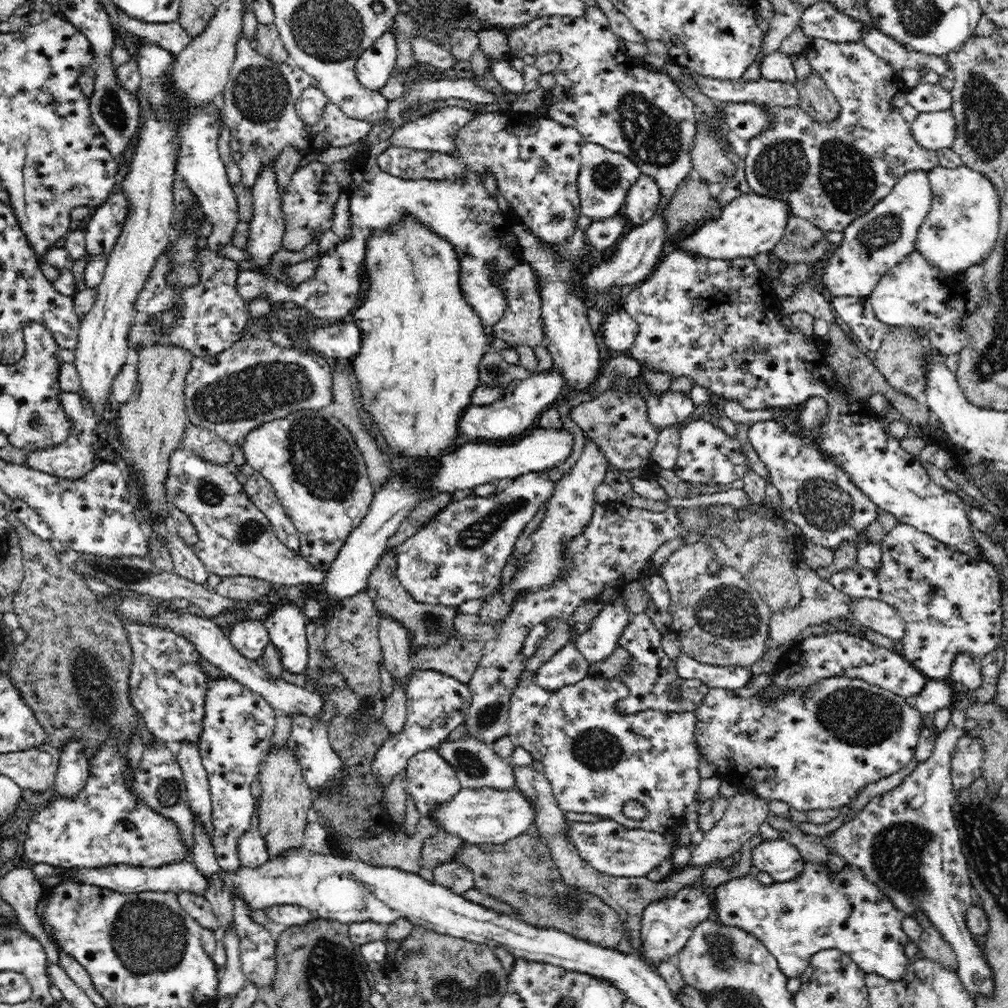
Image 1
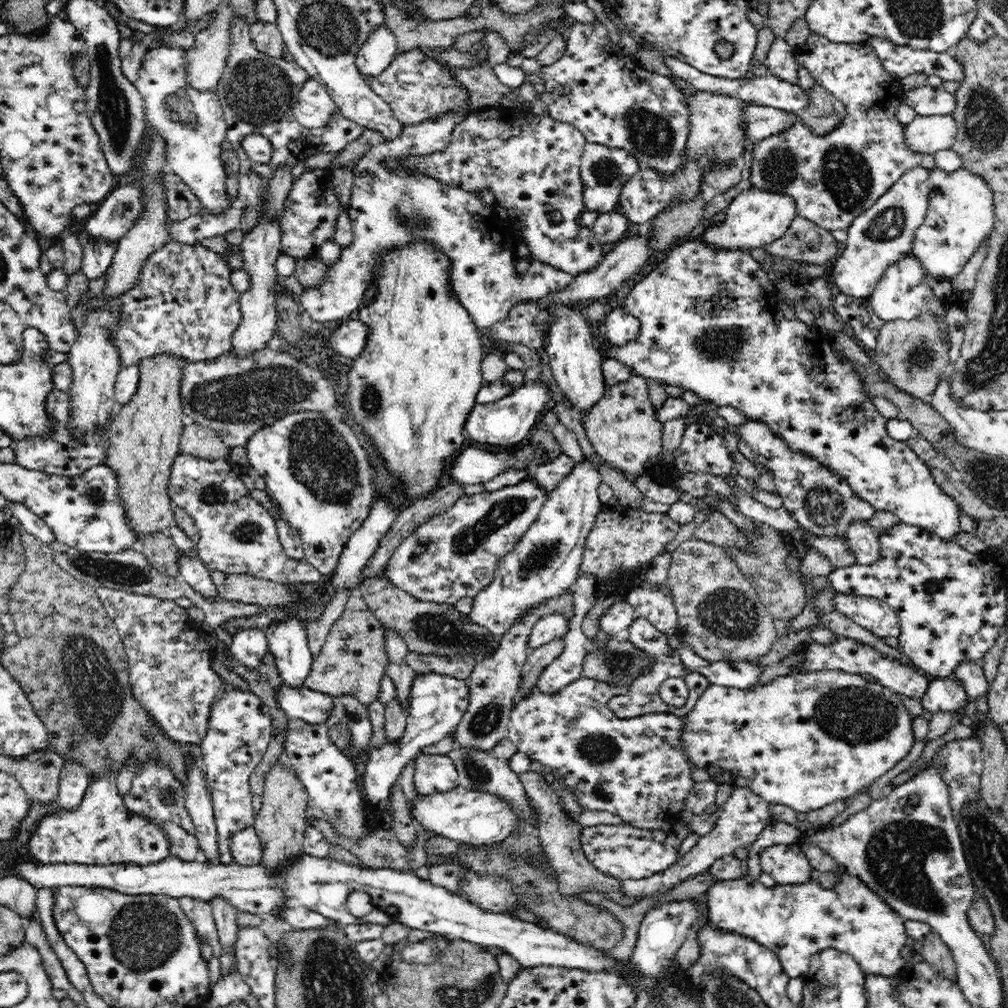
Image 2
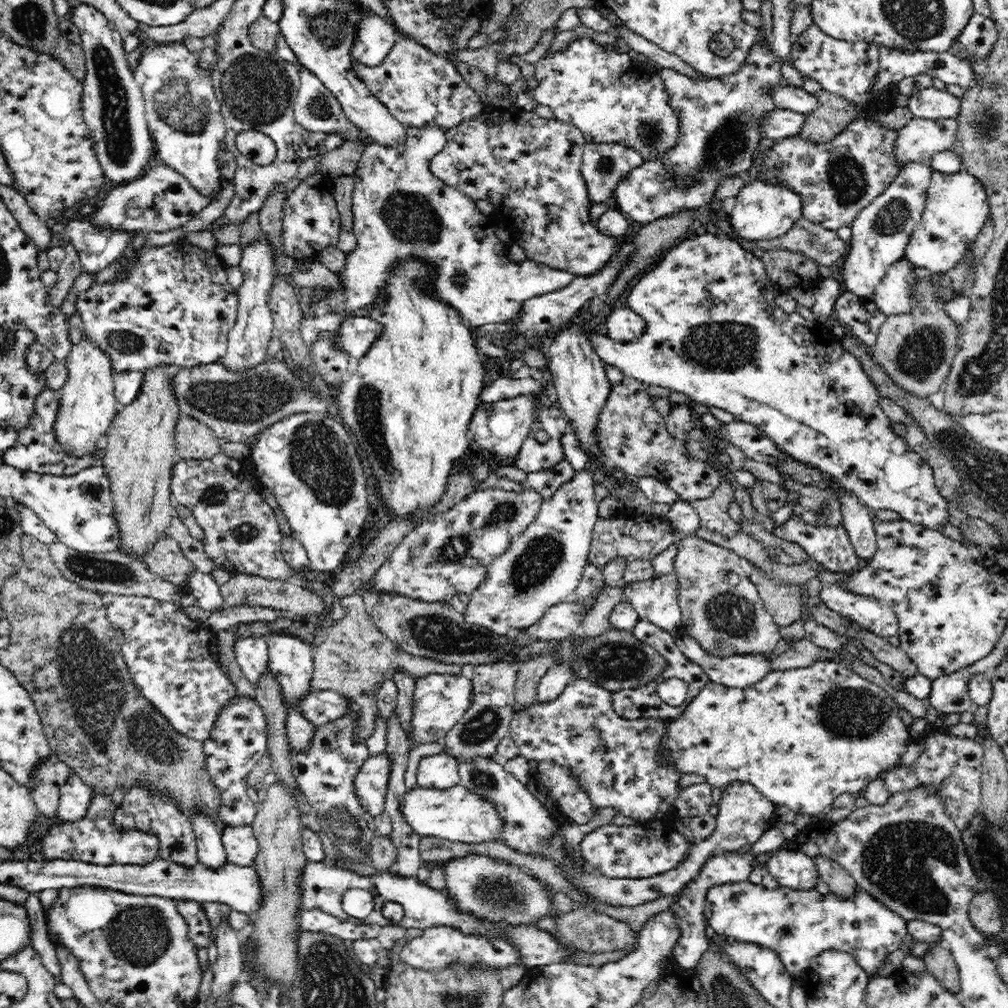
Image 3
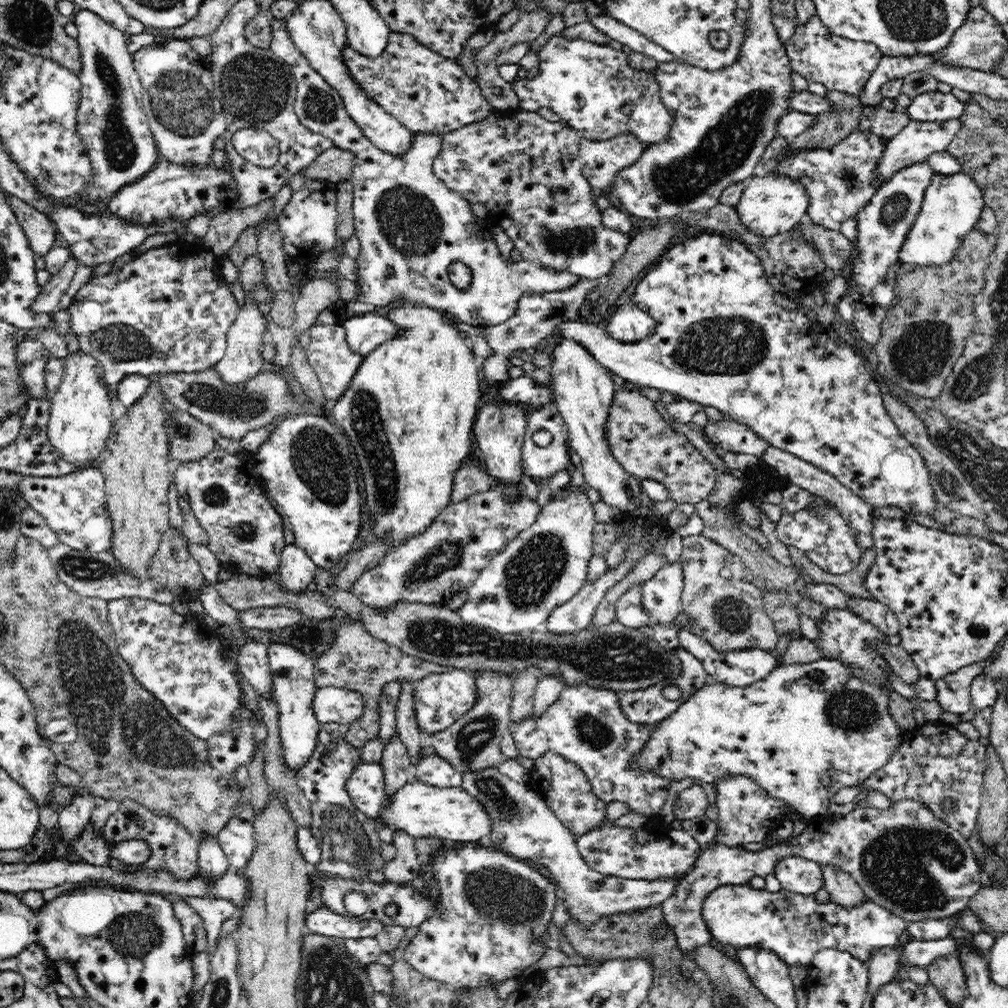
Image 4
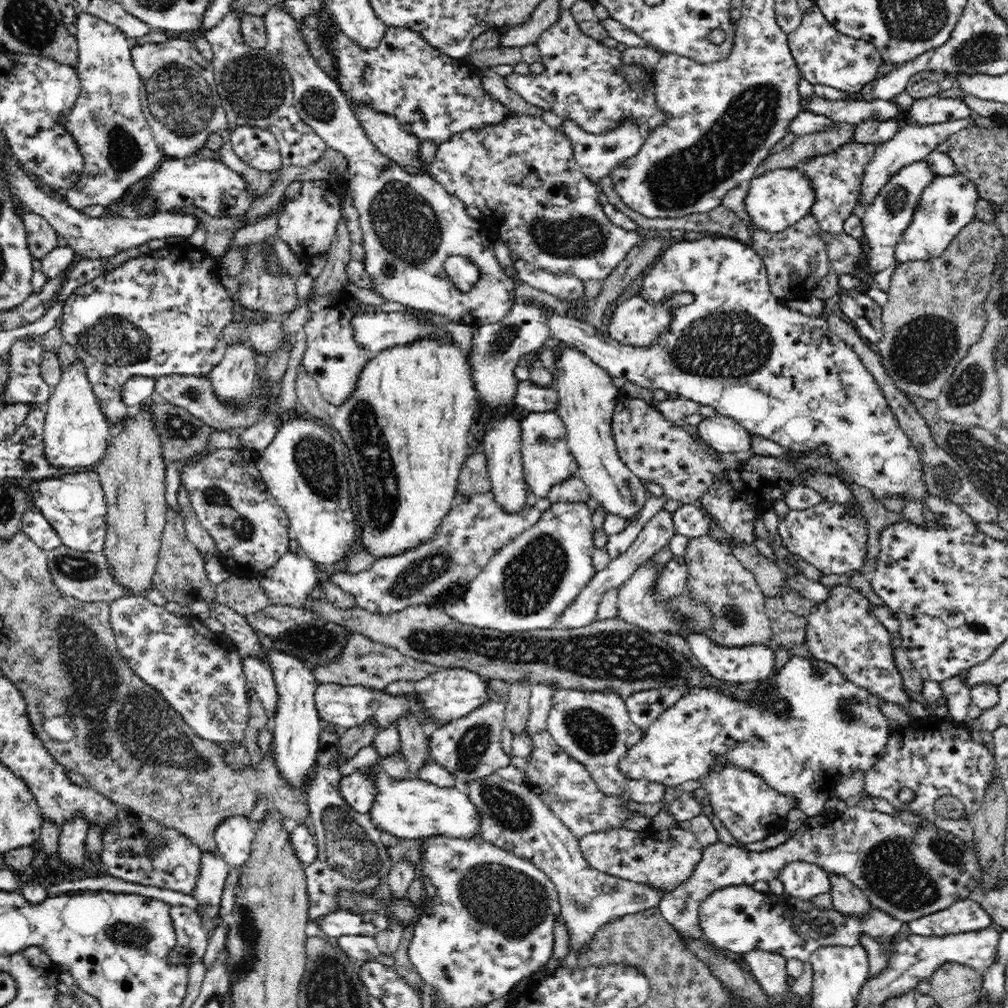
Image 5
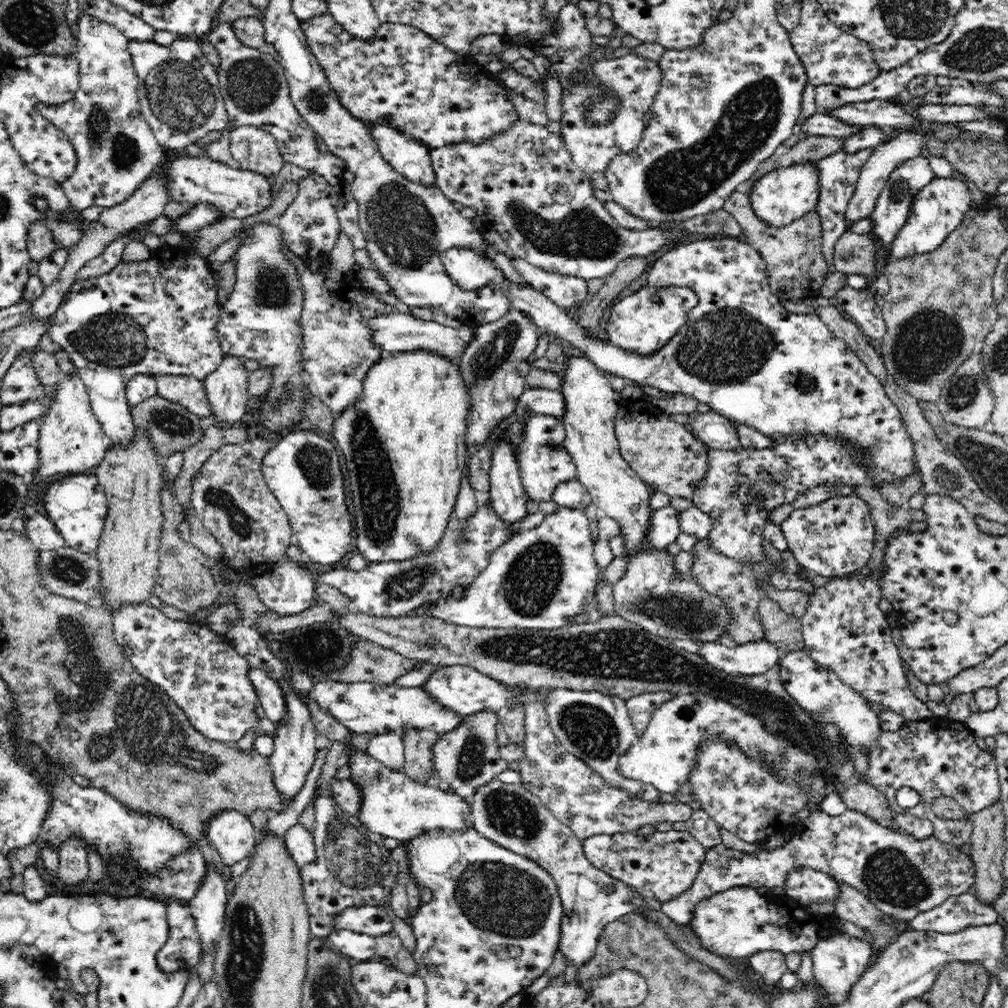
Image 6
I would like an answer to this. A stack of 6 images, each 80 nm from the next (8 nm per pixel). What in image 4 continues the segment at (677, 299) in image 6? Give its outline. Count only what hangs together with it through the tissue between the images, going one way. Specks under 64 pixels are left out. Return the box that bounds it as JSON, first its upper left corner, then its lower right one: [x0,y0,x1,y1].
[603,302,658,343]

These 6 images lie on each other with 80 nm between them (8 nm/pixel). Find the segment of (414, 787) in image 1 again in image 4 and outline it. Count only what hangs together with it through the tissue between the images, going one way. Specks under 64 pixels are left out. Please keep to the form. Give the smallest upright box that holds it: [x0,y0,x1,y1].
[412,754,462,788]

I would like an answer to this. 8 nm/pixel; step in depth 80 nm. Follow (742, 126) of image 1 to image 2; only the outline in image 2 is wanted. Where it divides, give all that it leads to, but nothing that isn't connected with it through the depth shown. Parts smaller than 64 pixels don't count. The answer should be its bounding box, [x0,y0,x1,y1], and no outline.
[743,104,797,142]

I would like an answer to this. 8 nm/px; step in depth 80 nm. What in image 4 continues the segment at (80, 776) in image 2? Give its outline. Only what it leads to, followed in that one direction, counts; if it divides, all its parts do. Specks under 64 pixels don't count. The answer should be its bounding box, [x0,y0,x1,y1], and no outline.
[59,789,96,842]

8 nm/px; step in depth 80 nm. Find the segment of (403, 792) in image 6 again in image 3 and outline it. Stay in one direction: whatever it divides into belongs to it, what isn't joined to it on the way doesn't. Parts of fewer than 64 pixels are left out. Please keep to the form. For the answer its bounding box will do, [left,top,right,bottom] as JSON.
[399,785,501,844]

